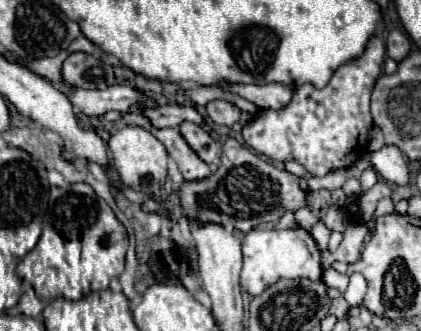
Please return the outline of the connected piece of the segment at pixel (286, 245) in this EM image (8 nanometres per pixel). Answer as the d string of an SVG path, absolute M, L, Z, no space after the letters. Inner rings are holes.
M304 228L288 230L252 230L244 238L244 266L240 274L240 284L252 296L262 294L272 282L280 278L308 278L312 282L322 282L322 258L316 242ZM254 232L254 234L252 234Z

